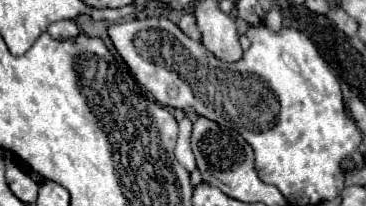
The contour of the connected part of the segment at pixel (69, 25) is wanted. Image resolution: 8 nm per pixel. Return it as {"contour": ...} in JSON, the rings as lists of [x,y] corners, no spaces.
{"contour":[[[63,19],[63,21],[55,21],[49,25],[49,35],[55,39],[69,39],[75,37],[79,33],[79,27],[75,25],[73,19]]]}

